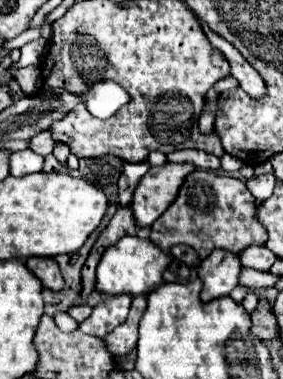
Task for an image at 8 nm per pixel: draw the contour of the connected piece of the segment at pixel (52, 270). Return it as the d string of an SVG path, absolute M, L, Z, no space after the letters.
M30 257L26 261L26 267L32 269L32 273L42 281L44 287L48 287L52 291L60 291L64 287L60 267L52 257Z

